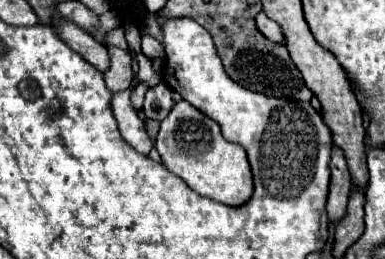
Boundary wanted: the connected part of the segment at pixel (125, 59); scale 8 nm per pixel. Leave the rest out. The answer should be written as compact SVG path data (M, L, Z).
M108 46L110 55L109 73L105 75L107 89L111 93L121 93L131 87L133 80L132 57L129 52Z

